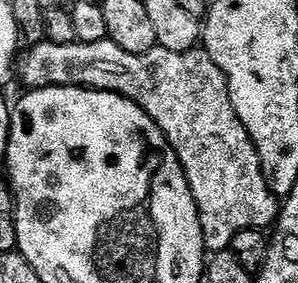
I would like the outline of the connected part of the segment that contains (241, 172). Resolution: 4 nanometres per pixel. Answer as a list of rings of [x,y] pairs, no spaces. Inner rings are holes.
[[[108,38],[96,44],[74,42],[58,45],[45,41],[27,48],[19,56],[18,79],[25,83],[25,88],[34,91],[43,87],[91,87],[93,91],[113,91],[141,107],[154,121],[154,125],[158,125],[164,135],[164,143],[176,154],[186,173],[190,193],[194,193],[194,201],[200,210],[202,237],[209,252],[229,250],[234,237],[246,229],[258,231],[275,224],[278,218],[277,196],[266,185],[258,149],[250,133],[246,133],[246,125],[242,125],[238,113],[234,113],[226,77],[222,69],[214,65],[207,51],[197,49],[170,53],[170,49],[156,46],[150,53],[135,55],[118,49],[118,45],[114,45]]]

